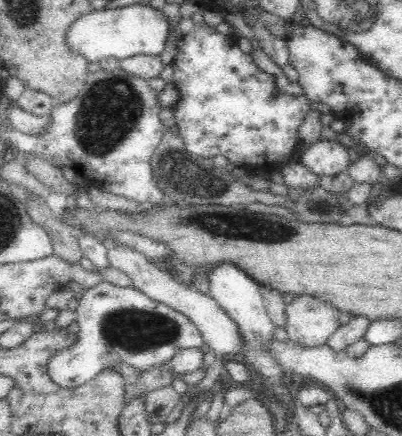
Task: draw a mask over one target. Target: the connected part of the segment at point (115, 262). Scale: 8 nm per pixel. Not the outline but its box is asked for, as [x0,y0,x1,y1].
[107,244,243,358]

